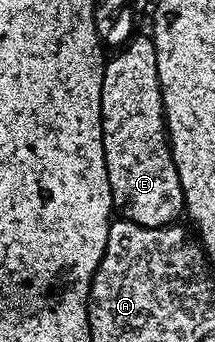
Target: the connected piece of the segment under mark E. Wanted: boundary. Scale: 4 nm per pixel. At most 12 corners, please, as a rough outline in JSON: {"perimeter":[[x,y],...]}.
{"perimeter":[[131,36],[100,95],[114,204],[183,216],[154,38]]}

